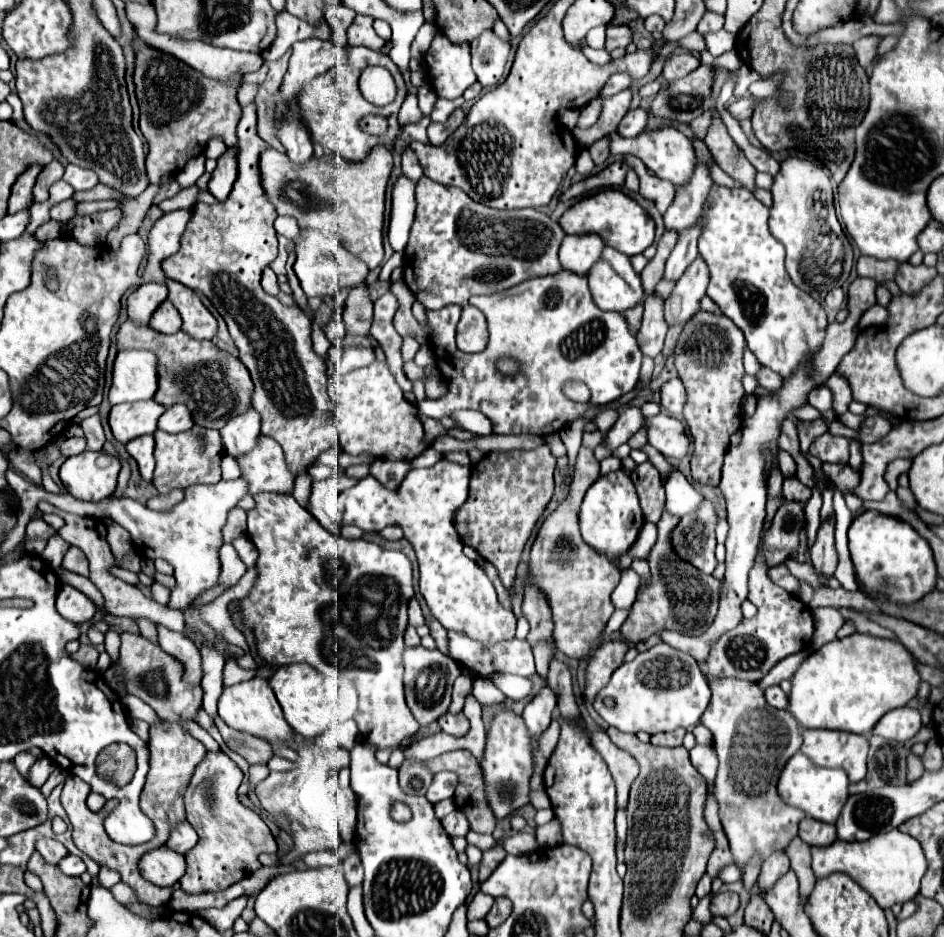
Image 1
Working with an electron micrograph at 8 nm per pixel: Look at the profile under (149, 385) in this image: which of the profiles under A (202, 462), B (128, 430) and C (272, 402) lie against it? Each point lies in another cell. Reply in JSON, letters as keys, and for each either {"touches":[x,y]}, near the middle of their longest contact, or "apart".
{"A":"apart","B":{"touches":[132,401]},"C":"apart"}

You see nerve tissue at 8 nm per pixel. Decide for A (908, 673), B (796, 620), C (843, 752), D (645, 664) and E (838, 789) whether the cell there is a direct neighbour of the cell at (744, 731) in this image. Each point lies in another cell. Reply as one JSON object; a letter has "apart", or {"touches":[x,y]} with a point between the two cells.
{"A":{"touches":[794,717]},"B":{"touches":[733,677]},"C":{"touches":[802,739]},"D":{"touches":[709,700]},"E":{"touches":[779,794]}}

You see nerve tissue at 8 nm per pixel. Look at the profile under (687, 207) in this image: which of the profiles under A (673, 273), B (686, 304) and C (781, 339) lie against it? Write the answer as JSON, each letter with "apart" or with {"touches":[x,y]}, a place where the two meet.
{"A":{"touches":[693,224]},"B":"apart","C":{"touches":[707,194]}}

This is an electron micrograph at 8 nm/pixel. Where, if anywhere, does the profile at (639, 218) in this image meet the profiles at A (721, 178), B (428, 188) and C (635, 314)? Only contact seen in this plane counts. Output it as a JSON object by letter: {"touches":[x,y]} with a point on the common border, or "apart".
{"A":"apart","B":{"touches":[561,228]},"C":"apart"}

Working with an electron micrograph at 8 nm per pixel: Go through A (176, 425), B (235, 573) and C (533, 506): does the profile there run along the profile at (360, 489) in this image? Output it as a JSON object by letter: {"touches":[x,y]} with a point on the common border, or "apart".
{"A":"apart","B":"apart","C":{"touches":[460,507]}}

